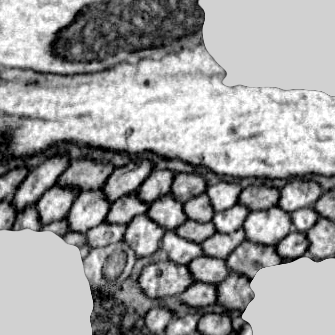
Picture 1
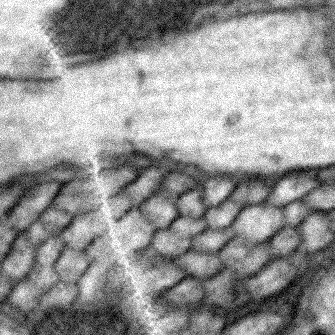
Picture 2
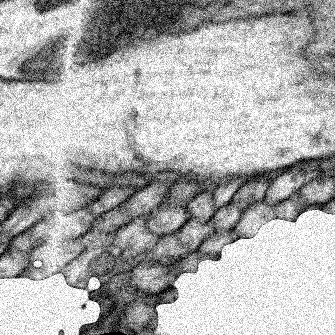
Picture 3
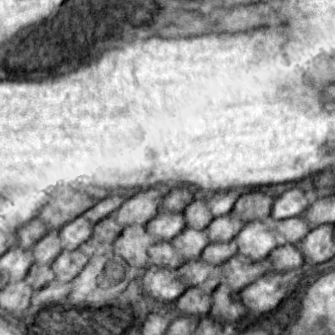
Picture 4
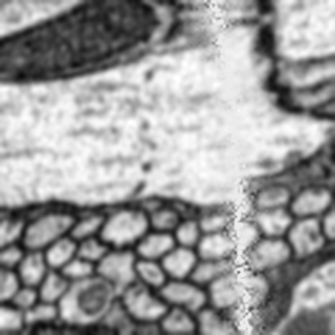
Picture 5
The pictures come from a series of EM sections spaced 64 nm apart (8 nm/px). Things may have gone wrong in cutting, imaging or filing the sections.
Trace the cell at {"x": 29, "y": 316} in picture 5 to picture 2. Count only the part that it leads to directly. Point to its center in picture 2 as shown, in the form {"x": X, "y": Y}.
{"x": 65, "y": 293}

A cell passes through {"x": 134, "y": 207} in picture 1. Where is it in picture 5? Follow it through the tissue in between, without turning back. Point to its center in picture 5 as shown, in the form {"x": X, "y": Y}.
{"x": 92, "y": 250}

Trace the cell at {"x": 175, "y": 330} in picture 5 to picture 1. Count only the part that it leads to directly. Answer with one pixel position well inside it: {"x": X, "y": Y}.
{"x": 200, "y": 296}

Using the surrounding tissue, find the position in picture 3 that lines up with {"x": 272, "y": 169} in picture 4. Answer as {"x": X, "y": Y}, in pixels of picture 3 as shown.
{"x": 267, "y": 160}

